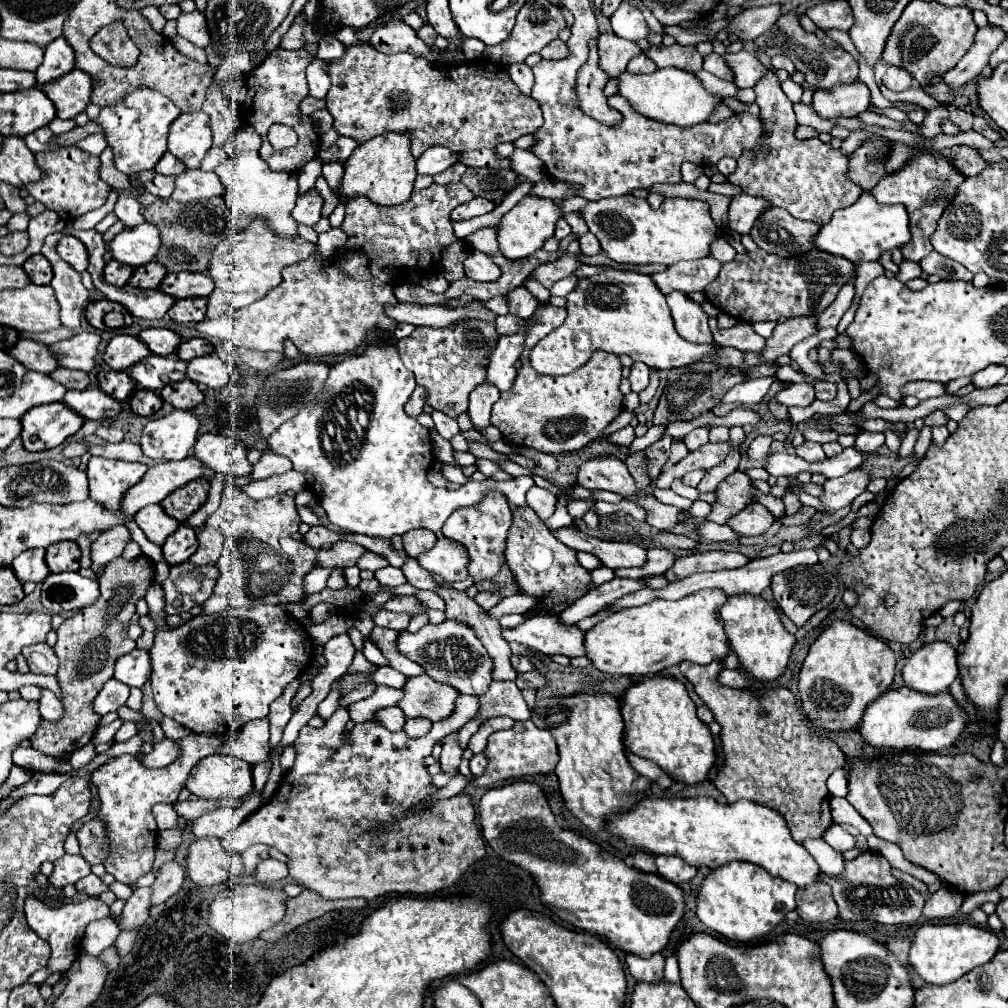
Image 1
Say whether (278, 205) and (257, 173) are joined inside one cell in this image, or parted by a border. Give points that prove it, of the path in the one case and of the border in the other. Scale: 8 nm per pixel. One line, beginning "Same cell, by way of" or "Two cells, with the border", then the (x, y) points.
Same cell, by way of (268, 189)

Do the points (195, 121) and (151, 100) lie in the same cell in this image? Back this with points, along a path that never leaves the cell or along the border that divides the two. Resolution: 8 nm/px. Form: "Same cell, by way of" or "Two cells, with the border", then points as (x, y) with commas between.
Two cells, with the border (169, 153), (167, 145), (168, 130), (170, 124), (172, 124), (172, 122), (176, 120), (176, 118), (180, 116), (181, 113)

